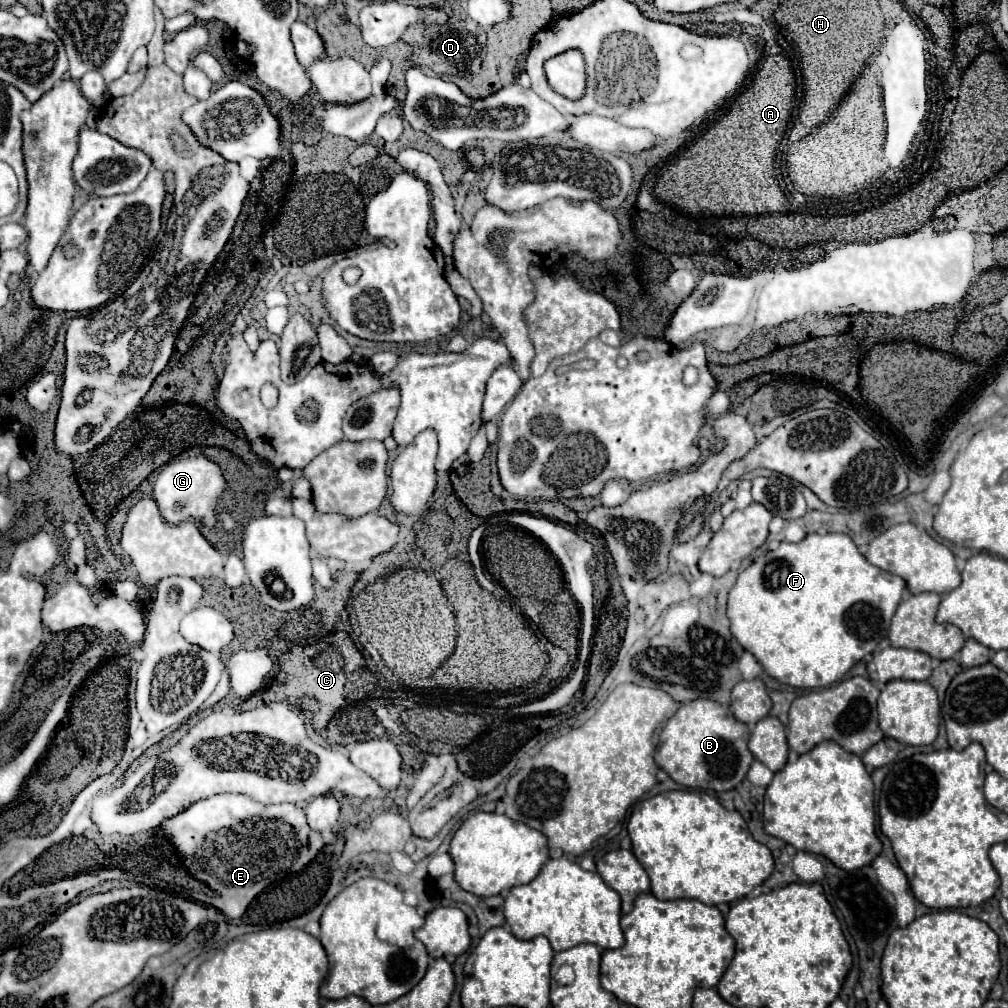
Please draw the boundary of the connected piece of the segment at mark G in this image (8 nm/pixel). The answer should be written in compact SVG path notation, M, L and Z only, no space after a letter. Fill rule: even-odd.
M203 455L189 458L173 458L159 470L159 476L153 486L153 498L159 506L161 516L167 524L181 524L187 520L201 522L205 526L215 526L215 508L219 504L219 498L225 490L225 476L217 462L205 458Z

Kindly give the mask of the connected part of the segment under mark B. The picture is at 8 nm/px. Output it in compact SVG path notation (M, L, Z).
M691 700L681 704L675 716L665 724L655 762L681 786L713 792L733 790L747 774L755 760L747 748L749 728L733 718L731 710L715 700Z

